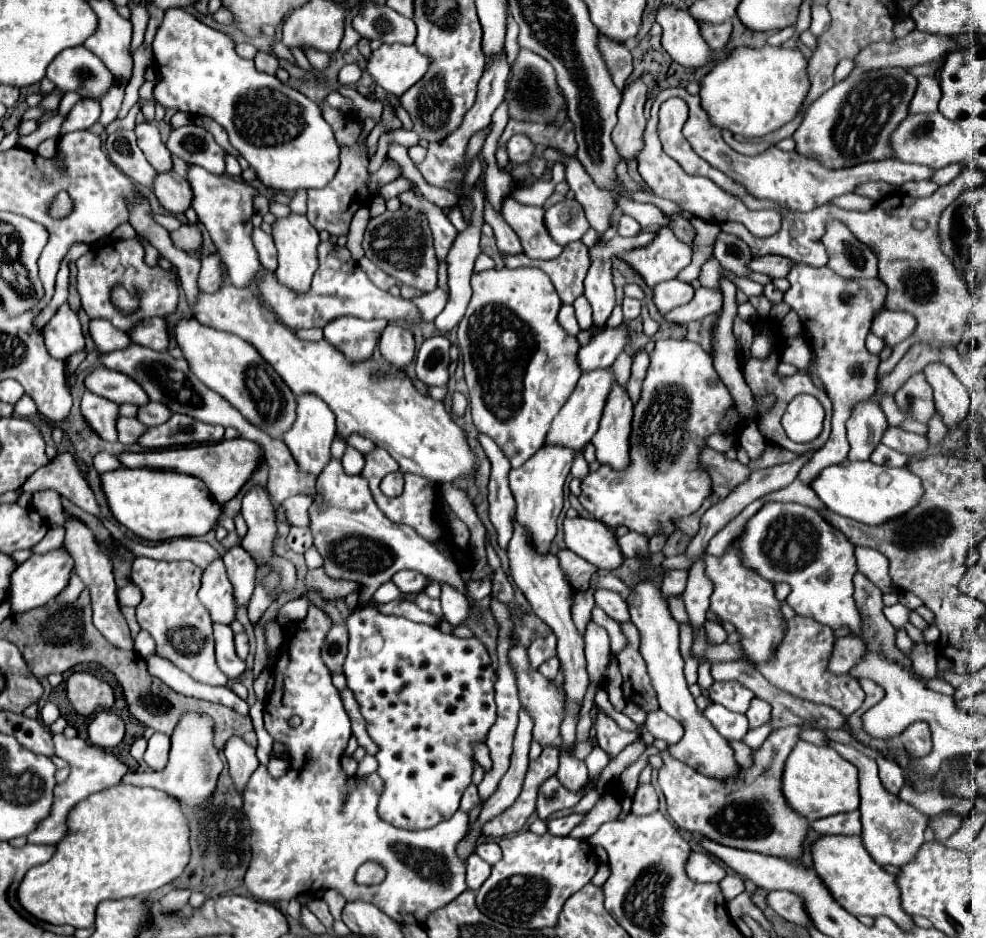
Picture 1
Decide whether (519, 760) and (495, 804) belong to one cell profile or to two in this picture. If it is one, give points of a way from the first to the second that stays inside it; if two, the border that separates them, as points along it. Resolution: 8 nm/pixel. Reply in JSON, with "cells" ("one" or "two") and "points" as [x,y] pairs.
{"cells":"one","points":[[510,783]]}

